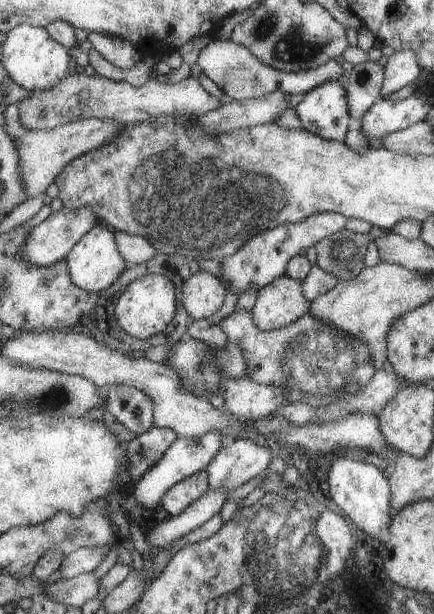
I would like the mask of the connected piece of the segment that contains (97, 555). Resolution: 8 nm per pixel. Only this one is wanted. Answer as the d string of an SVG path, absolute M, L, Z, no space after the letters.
M105 547L79 548L65 556L61 567L61 577L71 579L76 575L93 572L94 569L105 560L110 549Z

